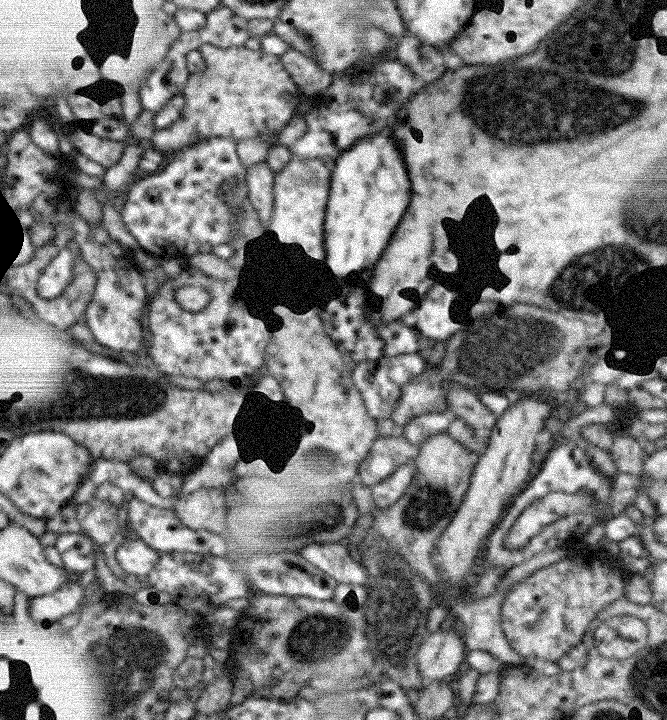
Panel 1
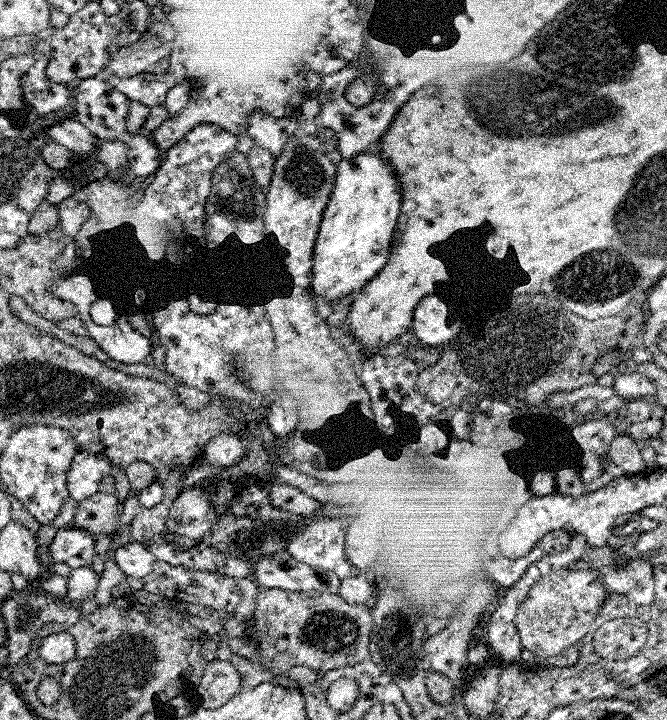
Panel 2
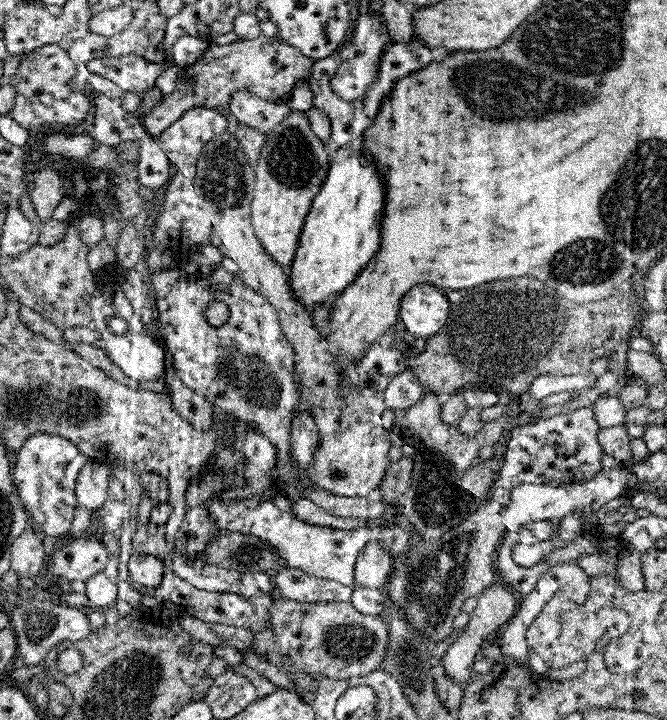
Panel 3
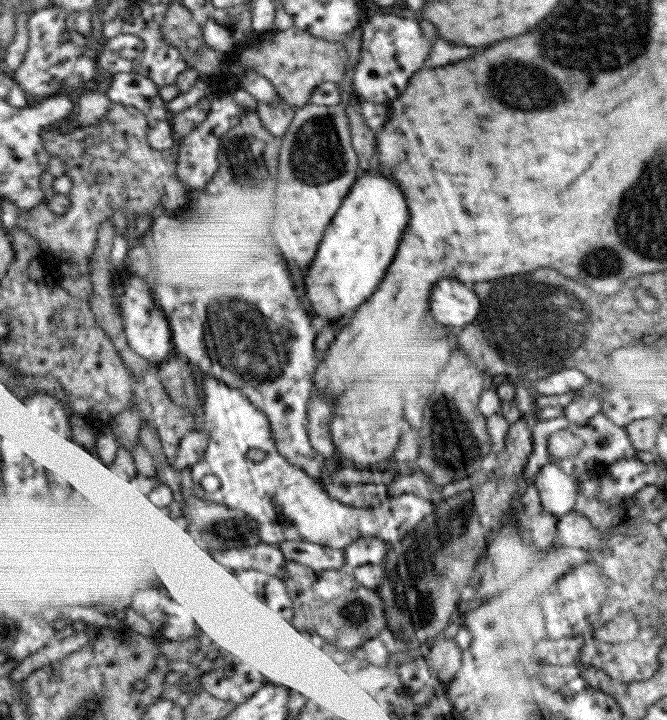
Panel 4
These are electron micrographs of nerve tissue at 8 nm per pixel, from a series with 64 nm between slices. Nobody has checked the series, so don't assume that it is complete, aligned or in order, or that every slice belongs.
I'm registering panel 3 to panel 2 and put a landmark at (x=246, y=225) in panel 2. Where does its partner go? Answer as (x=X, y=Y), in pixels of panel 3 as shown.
(x=234, y=213)

